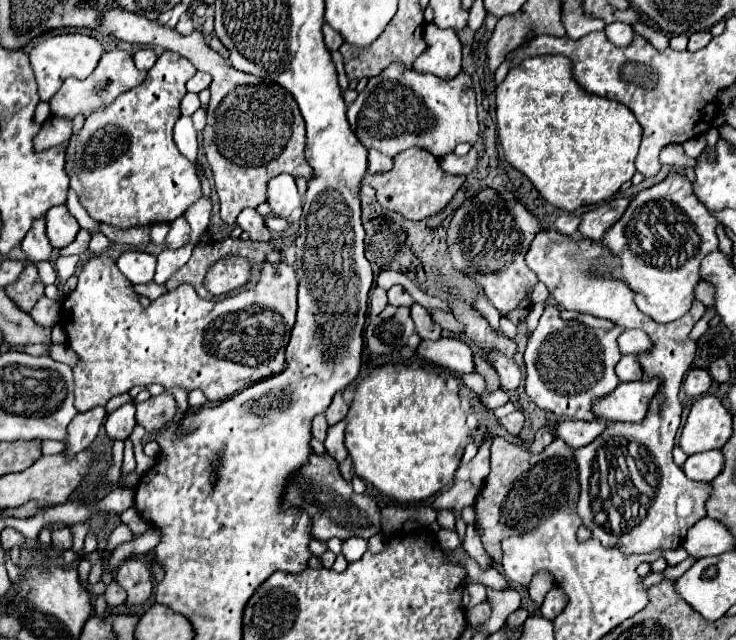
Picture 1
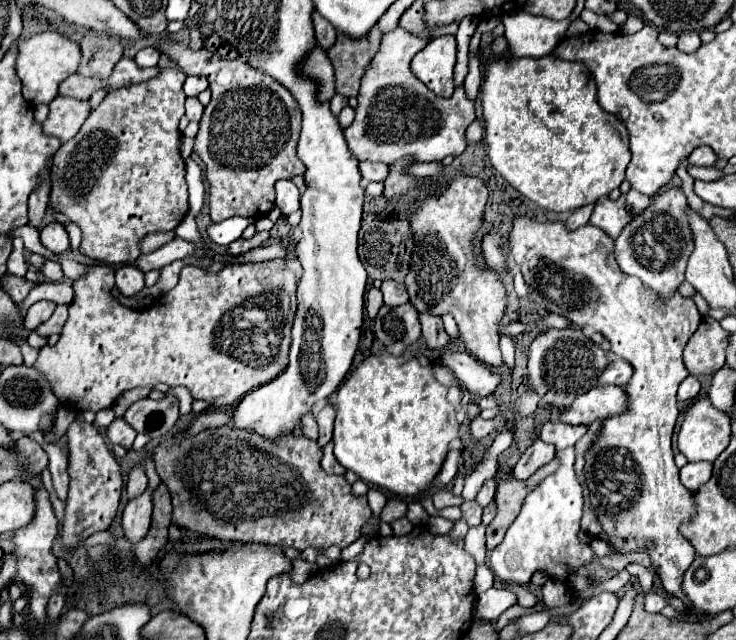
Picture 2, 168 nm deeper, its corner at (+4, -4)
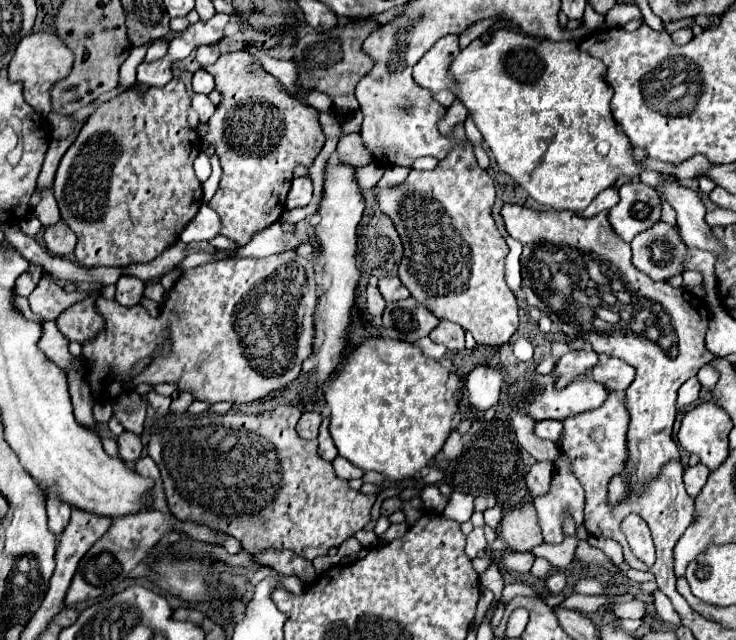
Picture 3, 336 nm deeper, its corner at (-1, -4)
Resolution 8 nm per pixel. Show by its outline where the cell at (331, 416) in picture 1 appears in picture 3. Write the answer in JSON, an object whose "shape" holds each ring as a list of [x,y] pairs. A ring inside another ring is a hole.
{"shape":[[[323,418],[317,440],[319,440],[319,454],[321,454],[321,458],[333,462],[339,452],[337,452],[335,444],[333,444],[333,440],[331,440],[331,436],[329,436],[329,418]]]}

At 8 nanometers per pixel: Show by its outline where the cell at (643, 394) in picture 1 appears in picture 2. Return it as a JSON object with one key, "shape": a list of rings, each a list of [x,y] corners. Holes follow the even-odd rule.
{"shape":[[[594,386],[590,392],[578,396],[572,406],[560,412],[560,420],[566,424],[592,424],[606,420],[628,410],[628,392],[620,386]]]}

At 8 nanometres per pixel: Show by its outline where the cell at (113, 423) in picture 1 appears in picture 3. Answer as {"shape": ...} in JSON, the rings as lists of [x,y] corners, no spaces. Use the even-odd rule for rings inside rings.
{"shape":[[[123,432],[117,438],[117,446],[119,446],[119,456],[125,462],[135,462],[141,454],[141,440],[139,440],[139,436],[135,436],[131,432]]]}

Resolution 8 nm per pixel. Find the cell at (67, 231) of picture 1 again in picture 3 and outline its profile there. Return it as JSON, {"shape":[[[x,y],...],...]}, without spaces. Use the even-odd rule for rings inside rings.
{"shape":[[[59,220],[57,224],[45,226],[43,240],[45,240],[47,250],[55,256],[65,256],[65,254],[73,252],[73,248],[75,248],[75,234],[63,220]]]}

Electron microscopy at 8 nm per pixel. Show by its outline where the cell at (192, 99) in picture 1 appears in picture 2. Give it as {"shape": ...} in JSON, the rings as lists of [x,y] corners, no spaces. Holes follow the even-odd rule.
{"shape":[[[186,98],[186,118],[188,120],[200,120],[204,106],[198,102],[198,98]]]}

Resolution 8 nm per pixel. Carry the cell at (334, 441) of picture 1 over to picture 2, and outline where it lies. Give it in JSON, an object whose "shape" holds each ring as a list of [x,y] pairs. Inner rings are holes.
{"shape":[[[328,442],[324,446],[324,458],[322,458],[322,468],[328,472],[328,474],[344,474],[346,470],[338,464],[336,456],[332,454],[332,442]]]}

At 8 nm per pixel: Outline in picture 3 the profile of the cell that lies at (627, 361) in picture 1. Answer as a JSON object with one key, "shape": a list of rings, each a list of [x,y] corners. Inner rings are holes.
{"shape":[[[609,358],[603,364],[597,364],[591,370],[591,376],[595,382],[603,384],[607,390],[619,390],[625,392],[629,388],[629,384],[635,378],[635,368],[625,364],[623,360],[617,358]]]}

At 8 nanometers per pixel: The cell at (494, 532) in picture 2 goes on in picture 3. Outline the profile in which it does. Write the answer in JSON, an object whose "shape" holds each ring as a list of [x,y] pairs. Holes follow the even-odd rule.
{"shape":[[[521,504],[519,508],[509,510],[501,520],[499,536],[507,542],[509,548],[517,552],[529,552],[531,548],[539,546],[543,542],[543,536],[533,504]]]}

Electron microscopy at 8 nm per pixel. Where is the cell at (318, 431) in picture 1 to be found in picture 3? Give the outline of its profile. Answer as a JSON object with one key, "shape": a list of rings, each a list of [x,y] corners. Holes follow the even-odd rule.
{"shape":[[[305,412],[297,424],[297,432],[301,438],[317,438],[319,434],[319,424],[321,424],[321,416],[317,412]]]}

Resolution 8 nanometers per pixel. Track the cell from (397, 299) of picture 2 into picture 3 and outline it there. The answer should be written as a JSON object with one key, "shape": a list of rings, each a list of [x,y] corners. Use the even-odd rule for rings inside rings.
{"shape":[[[393,276],[393,278],[381,278],[379,280],[379,292],[383,294],[383,298],[387,302],[409,298],[409,290],[401,284],[401,280],[397,276]]]}

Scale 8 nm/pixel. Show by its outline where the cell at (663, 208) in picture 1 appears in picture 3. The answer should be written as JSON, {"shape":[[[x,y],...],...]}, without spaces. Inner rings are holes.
{"shape":[[[659,220],[647,232],[641,232],[631,242],[633,264],[653,280],[669,280],[683,272],[683,258],[687,252],[677,228]]]}

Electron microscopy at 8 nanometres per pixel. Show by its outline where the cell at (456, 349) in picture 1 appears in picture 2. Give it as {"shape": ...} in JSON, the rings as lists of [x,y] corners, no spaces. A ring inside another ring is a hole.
{"shape":[[[442,352],[438,364],[448,366],[472,394],[488,396],[500,382],[500,376],[496,372],[492,372],[466,352]]]}

